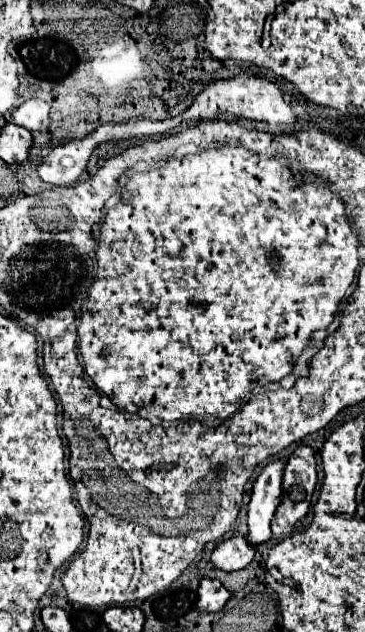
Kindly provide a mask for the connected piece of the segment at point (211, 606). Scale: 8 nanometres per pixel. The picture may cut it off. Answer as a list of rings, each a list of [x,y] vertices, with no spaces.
[[[201,579],[199,589],[197,589],[197,609],[215,613],[215,611],[223,609],[223,605],[227,603],[229,597],[231,597],[231,593],[221,585],[221,581]]]

